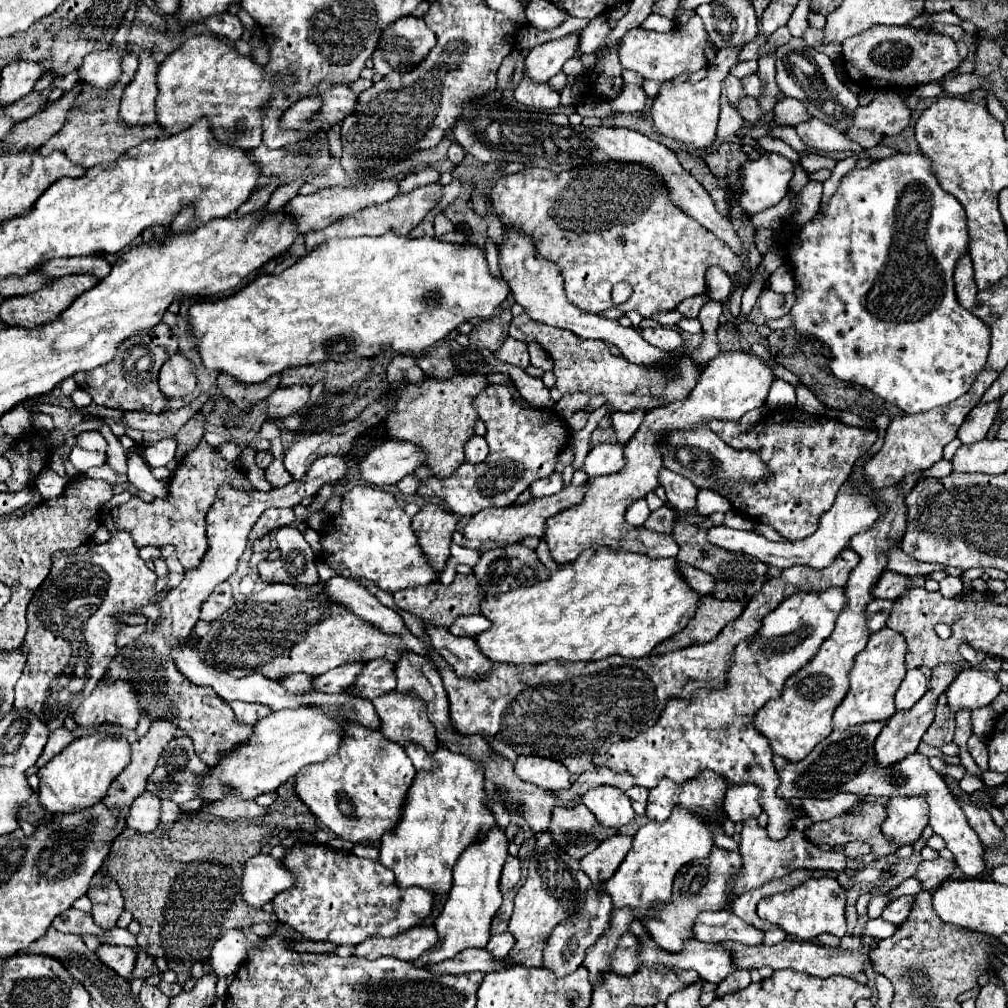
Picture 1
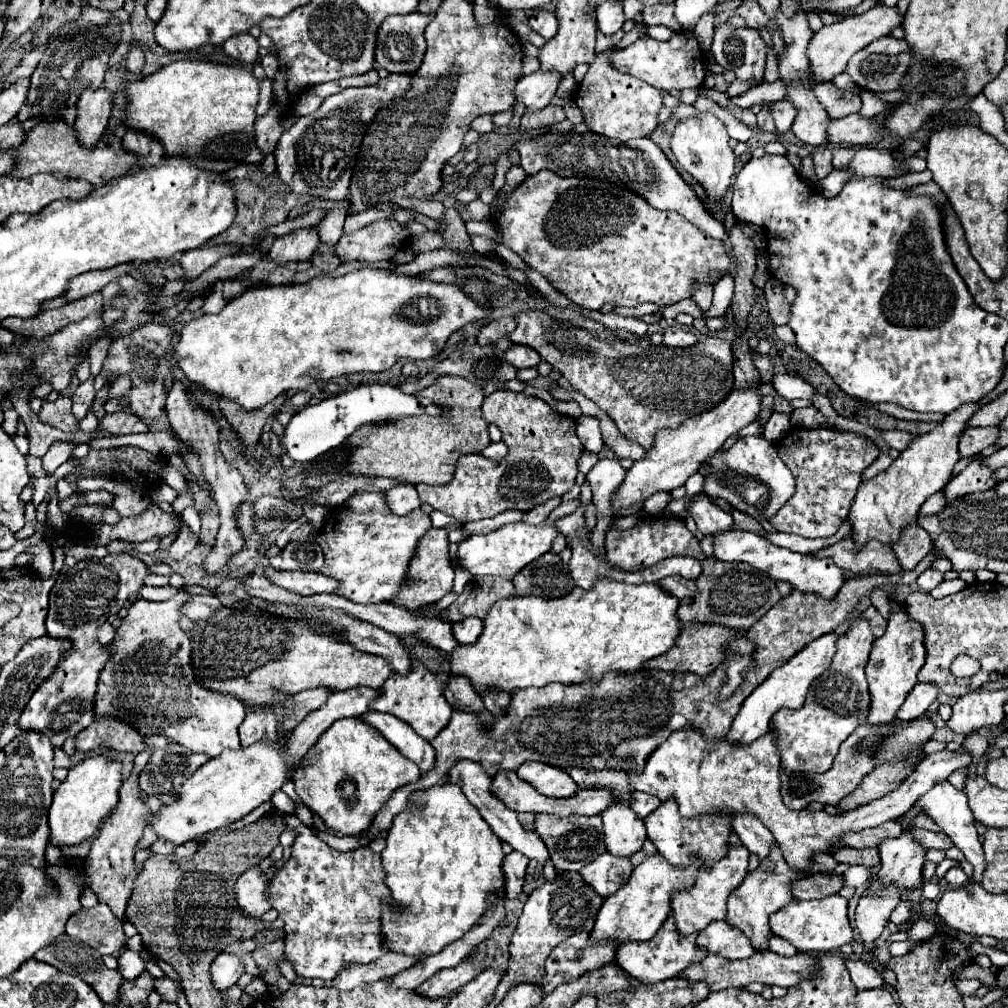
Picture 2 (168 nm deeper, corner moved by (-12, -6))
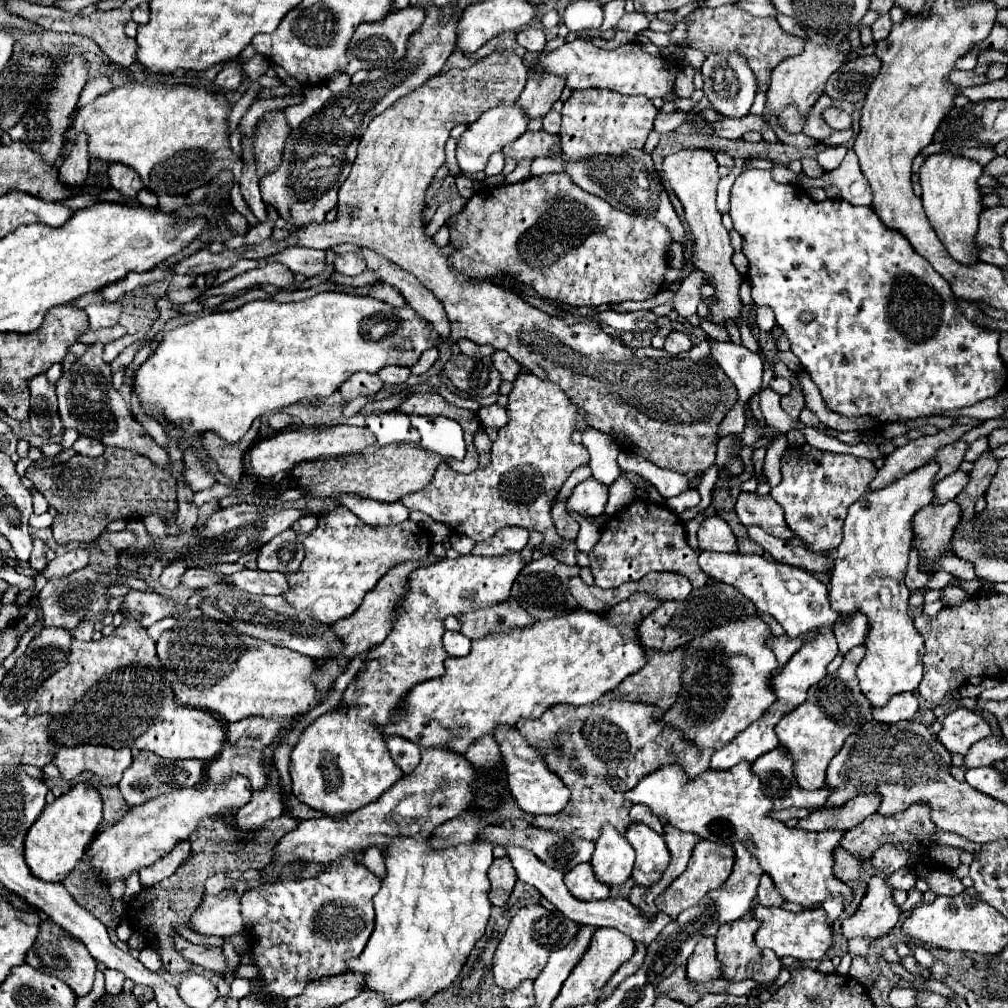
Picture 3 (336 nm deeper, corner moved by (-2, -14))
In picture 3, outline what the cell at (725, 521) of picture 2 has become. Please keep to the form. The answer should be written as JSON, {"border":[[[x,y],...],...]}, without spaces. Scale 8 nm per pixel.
{"border":[[[717,515],[707,517],[699,527],[699,547],[703,551],[737,553],[737,539],[731,527]]]}

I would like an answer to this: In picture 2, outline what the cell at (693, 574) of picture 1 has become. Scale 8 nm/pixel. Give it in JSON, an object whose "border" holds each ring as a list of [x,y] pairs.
{"border":[[[679,575],[661,579],[659,585],[661,585],[665,591],[669,591],[671,595],[679,597],[679,599],[691,597],[691,595],[695,595],[695,591],[697,591],[697,581],[695,581],[695,579],[683,579],[683,577],[679,577]]]}

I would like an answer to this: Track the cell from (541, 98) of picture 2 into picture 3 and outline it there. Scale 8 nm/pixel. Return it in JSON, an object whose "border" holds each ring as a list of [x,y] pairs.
{"border":[[[517,103],[505,105],[505,107],[493,107],[491,111],[485,111],[473,125],[467,127],[467,131],[457,141],[457,163],[459,163],[461,171],[463,173],[483,171],[489,161],[489,155],[501,151],[507,143],[519,139],[527,131],[527,123],[529,123],[529,119],[521,111],[521,107],[517,107]]]}

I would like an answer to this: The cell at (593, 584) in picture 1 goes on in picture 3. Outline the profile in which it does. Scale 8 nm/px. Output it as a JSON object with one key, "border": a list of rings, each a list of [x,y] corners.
{"border":[[[575,609],[563,617],[537,621],[533,627],[515,629],[511,633],[493,633],[473,641],[467,657],[447,657],[445,675],[419,683],[401,699],[401,707],[393,711],[385,735],[411,739],[419,747],[445,747],[465,755],[469,745],[477,743],[483,735],[493,735],[497,725],[515,727],[519,719],[537,719],[547,707],[555,705],[589,705],[607,691],[613,691],[625,677],[633,675],[645,665],[645,649],[637,639],[637,623],[611,625],[599,613]]]}

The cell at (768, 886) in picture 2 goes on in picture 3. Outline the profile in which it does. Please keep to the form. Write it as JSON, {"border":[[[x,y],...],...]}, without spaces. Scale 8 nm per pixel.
{"border":[[[733,921],[733,923],[725,923],[719,929],[719,935],[715,939],[715,947],[717,947],[717,961],[721,963],[721,977],[729,979],[729,981],[743,981],[743,979],[753,979],[759,983],[759,987],[763,989],[773,989],[773,983],[781,971],[781,961],[777,955],[773,955],[773,951],[765,951],[759,949],[753,941],[755,931],[759,929],[757,925],[759,921]]]}

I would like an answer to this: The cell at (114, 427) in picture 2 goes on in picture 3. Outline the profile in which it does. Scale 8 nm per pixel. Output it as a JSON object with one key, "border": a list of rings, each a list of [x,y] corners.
{"border":[[[83,435],[73,443],[73,451],[79,453],[79,455],[85,455],[85,457],[99,457],[103,455],[105,451],[105,445],[103,443],[97,443],[93,439],[85,439]]]}

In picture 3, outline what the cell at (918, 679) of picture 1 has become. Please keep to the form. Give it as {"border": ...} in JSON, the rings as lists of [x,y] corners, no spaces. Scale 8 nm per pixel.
{"border":[[[899,693],[889,699],[885,707],[873,707],[873,719],[881,723],[897,723],[897,721],[909,721],[919,709],[917,697],[913,693]]]}

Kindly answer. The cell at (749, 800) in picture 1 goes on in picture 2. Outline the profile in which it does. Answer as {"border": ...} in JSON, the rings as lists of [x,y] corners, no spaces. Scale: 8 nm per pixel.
{"border":[[[737,815],[731,825],[733,825],[733,831],[739,835],[741,843],[749,851],[757,853],[763,861],[773,843],[773,835],[763,827],[763,823],[759,823],[759,819],[755,819],[753,815]]]}

